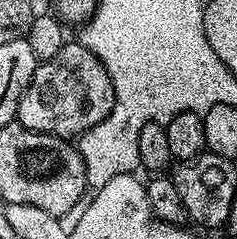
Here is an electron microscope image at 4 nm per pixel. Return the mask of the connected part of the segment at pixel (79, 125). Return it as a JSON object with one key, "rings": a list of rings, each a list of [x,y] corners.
{"rings":[[[65,43],[54,59],[41,61],[16,105],[16,120],[22,127],[65,139],[79,138],[110,115],[114,87],[106,67],[79,43]]]}

